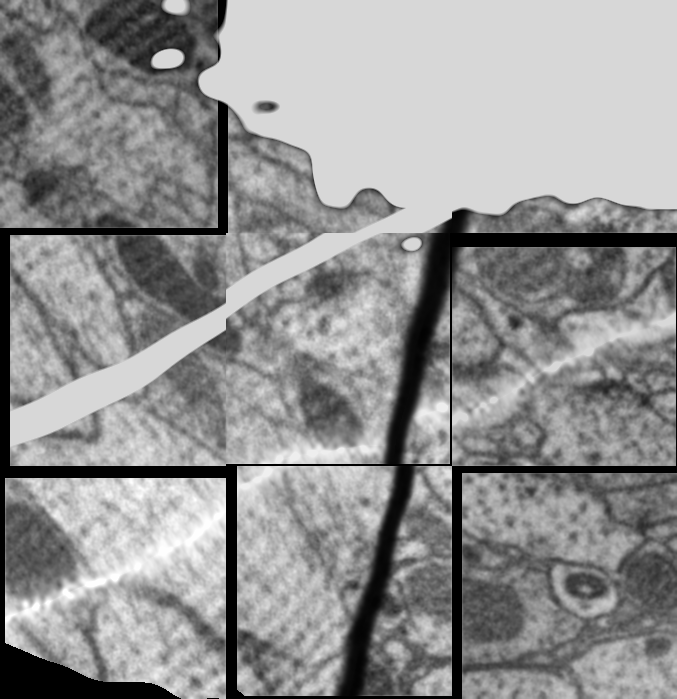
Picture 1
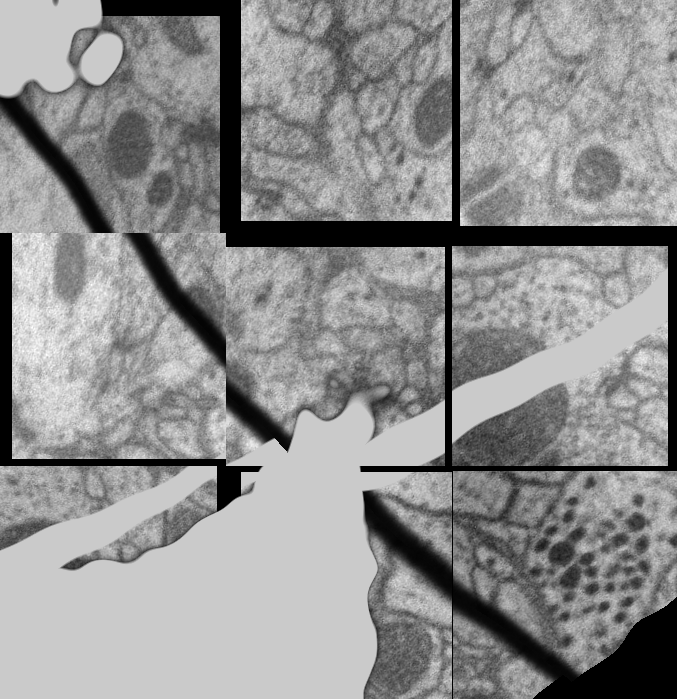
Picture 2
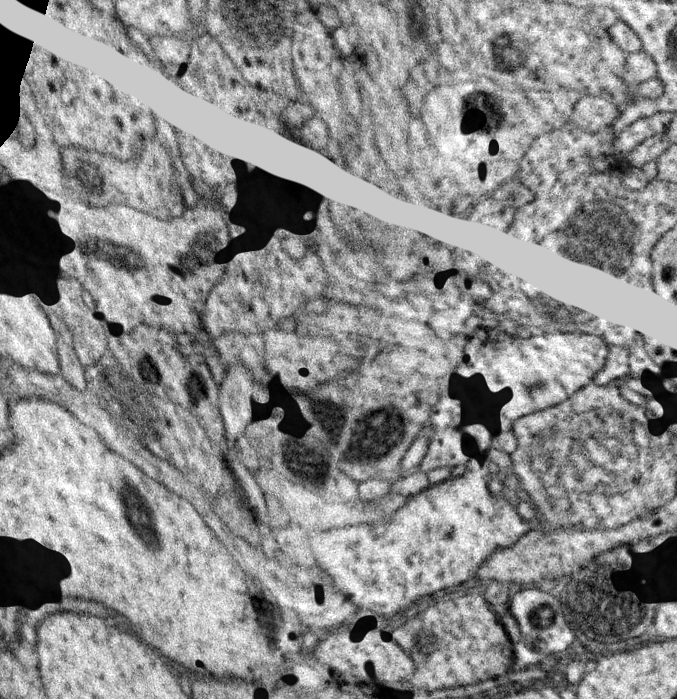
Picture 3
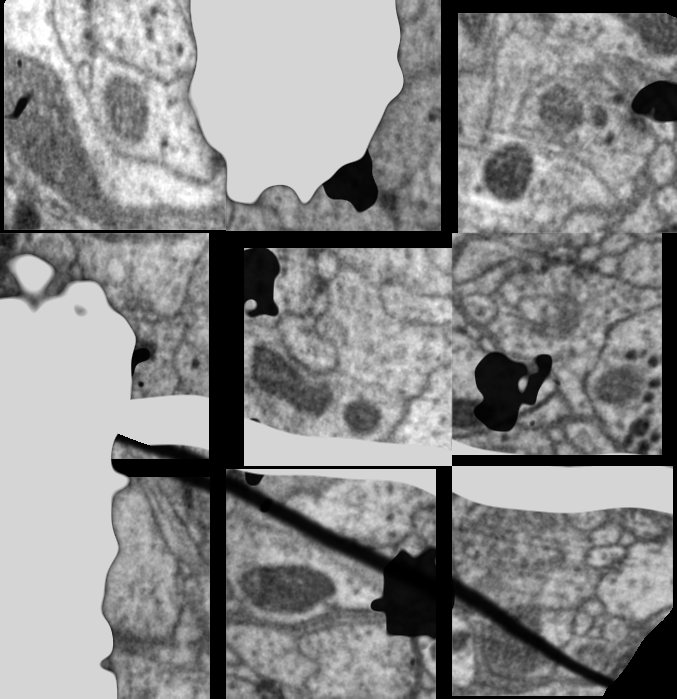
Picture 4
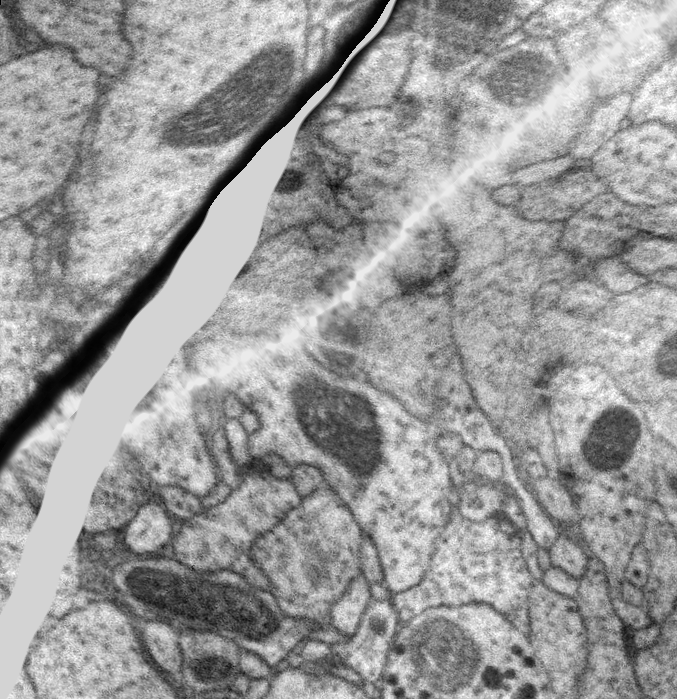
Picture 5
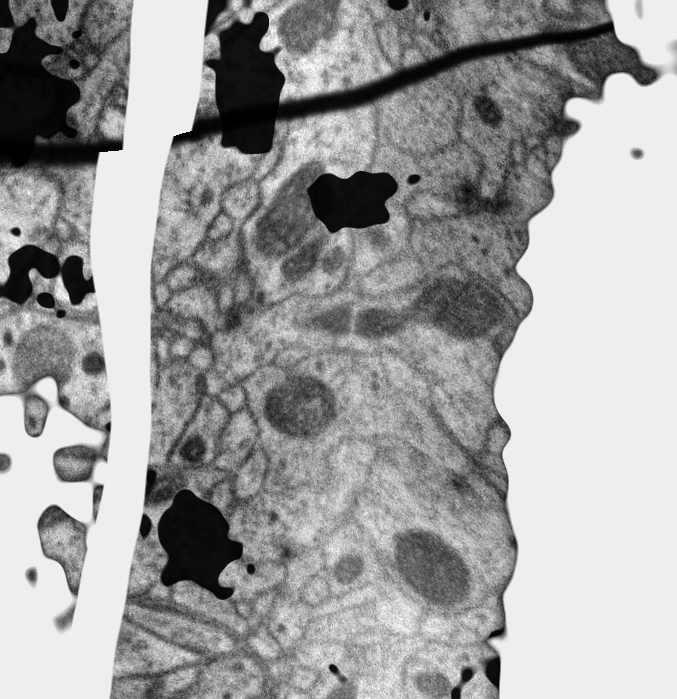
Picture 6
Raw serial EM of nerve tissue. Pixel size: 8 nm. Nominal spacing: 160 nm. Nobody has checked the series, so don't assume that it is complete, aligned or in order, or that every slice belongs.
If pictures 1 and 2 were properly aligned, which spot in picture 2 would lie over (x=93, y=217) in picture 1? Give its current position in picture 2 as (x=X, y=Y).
(x=131, y=80)

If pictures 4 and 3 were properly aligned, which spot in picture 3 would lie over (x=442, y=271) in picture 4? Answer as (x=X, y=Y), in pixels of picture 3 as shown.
(x=417, y=245)

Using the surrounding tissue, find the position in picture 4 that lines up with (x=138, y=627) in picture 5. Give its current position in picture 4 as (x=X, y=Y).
(x=528, y=681)

